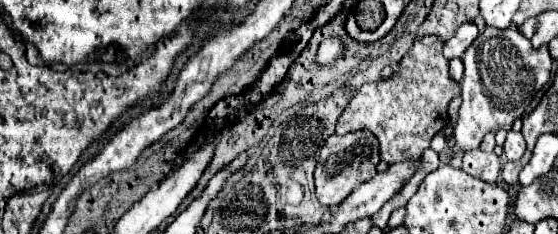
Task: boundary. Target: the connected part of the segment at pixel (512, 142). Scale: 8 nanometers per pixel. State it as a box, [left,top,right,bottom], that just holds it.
[503,131,527,161]

